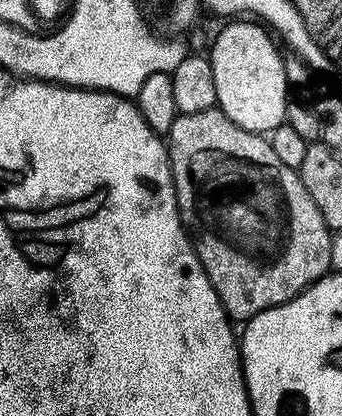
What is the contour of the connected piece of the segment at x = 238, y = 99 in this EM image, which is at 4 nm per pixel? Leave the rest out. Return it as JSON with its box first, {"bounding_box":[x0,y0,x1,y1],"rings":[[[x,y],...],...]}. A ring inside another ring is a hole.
{"bounding_box":[208,20,286,135],"rings":[[[257,20],[231,21],[234,22],[215,35],[214,50],[208,53],[216,83],[216,105],[232,123],[244,127],[244,131],[268,135],[286,119],[286,63],[274,46],[275,38]]]}

